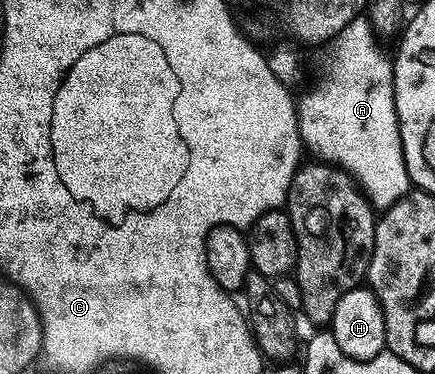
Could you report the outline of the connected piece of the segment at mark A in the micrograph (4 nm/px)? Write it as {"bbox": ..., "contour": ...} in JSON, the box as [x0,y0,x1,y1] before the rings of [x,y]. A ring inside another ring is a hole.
{"bbox":[297,16,412,211],"contour":[[[368,16],[352,19],[332,41],[334,54],[326,74],[311,93],[300,97],[297,106],[303,146],[356,178],[375,210],[382,211],[393,210],[411,192],[412,182],[404,163],[394,102],[394,63],[378,40]]]}

